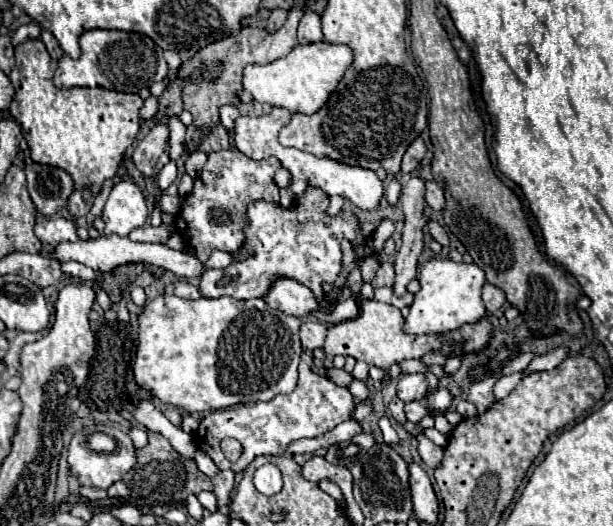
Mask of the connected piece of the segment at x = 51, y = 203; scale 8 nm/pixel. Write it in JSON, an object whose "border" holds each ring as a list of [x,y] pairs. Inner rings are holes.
{"border":[[[33,162],[27,164],[25,172],[27,172],[29,196],[41,214],[53,216],[57,210],[67,206],[67,200],[73,194],[75,184],[65,170],[51,166],[51,180],[49,180],[49,166]]]}

